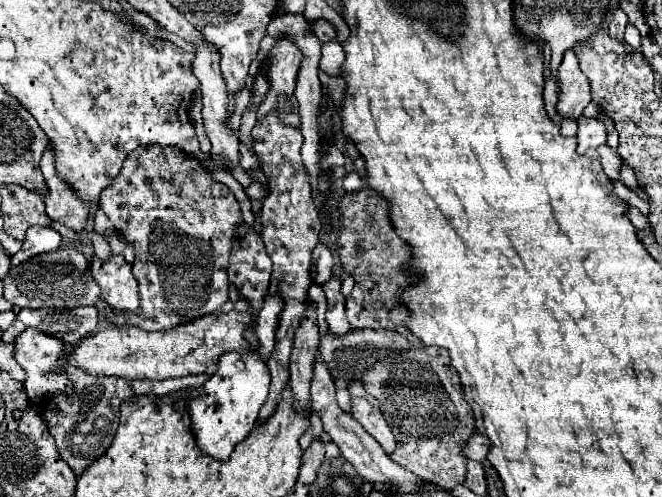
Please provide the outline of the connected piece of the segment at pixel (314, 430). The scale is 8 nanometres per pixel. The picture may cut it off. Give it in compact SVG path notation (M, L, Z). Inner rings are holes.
M312 412L310 415L310 426L299 439L301 449L305 451L313 440L321 437L323 432L323 424L320 417L316 414L316 412Z

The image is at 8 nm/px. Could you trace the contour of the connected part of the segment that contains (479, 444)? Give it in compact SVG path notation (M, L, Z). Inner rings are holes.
M474 432L466 446L464 446L464 456L468 460L478 460L478 462L484 462L486 456L488 456L488 448L490 448L490 440L478 432Z

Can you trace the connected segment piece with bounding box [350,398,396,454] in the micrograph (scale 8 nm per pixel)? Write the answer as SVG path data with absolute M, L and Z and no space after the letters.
M350 398L352 402L352 416L364 426L364 430L390 454L396 450L396 438L386 424L382 412L374 408L366 398Z

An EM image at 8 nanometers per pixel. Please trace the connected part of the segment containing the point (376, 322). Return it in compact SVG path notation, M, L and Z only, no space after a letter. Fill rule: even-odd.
M366 188L366 192L344 194L338 200L338 212L342 216L338 232L340 264L344 272L354 278L354 290L346 298L346 316L352 326L350 330L396 330L396 326L388 320L388 312L394 306L400 306L398 294L414 282L410 280L410 274L402 270L402 266L412 258L412 248L396 236L386 210L386 202L370 188Z

